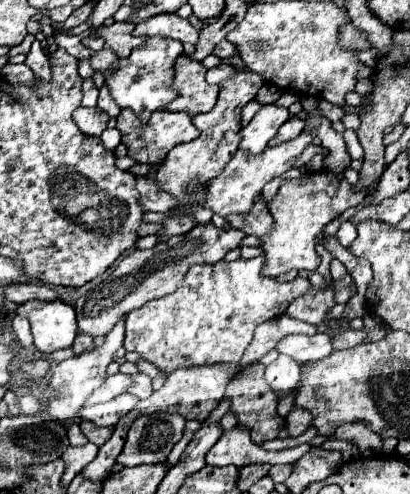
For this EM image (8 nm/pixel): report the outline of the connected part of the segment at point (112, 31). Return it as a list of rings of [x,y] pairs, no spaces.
[[[112,23],[110,27],[100,29],[98,37],[106,39],[106,47],[112,49],[118,57],[126,57],[132,49],[146,43],[144,37],[134,35],[134,27],[134,23]]]

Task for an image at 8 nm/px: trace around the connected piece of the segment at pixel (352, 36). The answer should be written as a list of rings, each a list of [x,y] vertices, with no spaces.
[[[348,21],[342,27],[342,33],[340,33],[340,45],[342,45],[344,51],[348,51],[348,49],[370,51],[370,49],[374,49],[374,45],[370,45],[370,41],[366,37],[368,35],[364,31],[360,31],[352,21]]]

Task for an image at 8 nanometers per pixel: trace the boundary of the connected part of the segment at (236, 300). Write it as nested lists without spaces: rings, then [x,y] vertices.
[[[264,255],[254,259],[236,259],[232,263],[214,263],[214,265],[194,265],[186,275],[184,283],[172,293],[162,299],[154,299],[134,313],[126,317],[126,351],[136,351],[142,359],[158,365],[164,371],[174,371],[186,365],[204,365],[204,363],[238,363],[254,337],[254,329],[270,321],[282,313],[286,313],[288,305],[310,291],[310,281],[296,277],[294,281],[280,283],[276,279],[264,277],[262,265]]]

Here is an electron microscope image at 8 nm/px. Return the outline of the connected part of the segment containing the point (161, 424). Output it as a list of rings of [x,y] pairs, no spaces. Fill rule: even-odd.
[[[152,413],[138,417],[130,431],[118,463],[126,467],[166,461],[172,447],[180,441],[186,419],[182,415]]]

